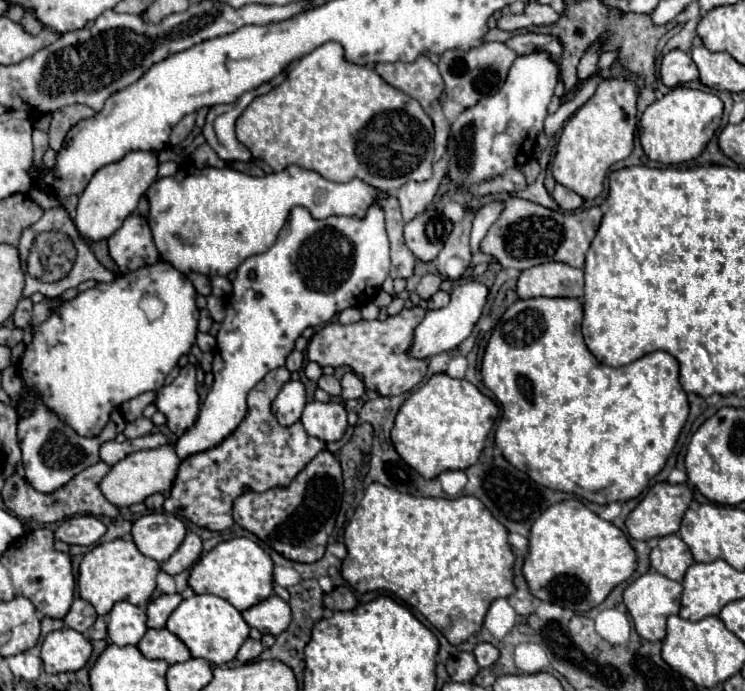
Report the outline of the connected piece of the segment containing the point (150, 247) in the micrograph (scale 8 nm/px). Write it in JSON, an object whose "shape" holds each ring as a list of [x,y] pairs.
{"shape":[[[140,213],[128,215],[124,225],[108,239],[108,253],[116,261],[120,273],[130,273],[160,261],[148,221]]]}

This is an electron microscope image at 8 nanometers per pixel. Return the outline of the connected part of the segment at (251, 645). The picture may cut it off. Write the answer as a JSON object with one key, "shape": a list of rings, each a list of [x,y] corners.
{"shape":[[[248,637],[248,639],[244,641],[244,645],[240,647],[236,659],[238,659],[240,663],[250,663],[250,661],[254,661],[260,653],[262,653],[262,643],[256,641],[256,639],[250,639],[250,637]]]}

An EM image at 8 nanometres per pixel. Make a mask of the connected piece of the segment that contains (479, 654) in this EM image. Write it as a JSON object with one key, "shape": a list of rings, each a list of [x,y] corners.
{"shape":[[[478,643],[474,649],[474,657],[480,667],[490,667],[498,659],[500,651],[492,643]]]}

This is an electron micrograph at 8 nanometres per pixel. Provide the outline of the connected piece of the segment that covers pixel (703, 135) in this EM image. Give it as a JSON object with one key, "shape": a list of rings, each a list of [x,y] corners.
{"shape":[[[674,87],[662,99],[654,101],[640,119],[638,137],[644,153],[658,163],[676,165],[698,157],[706,143],[714,137],[722,121],[722,101],[708,91],[696,91],[688,87]]]}

